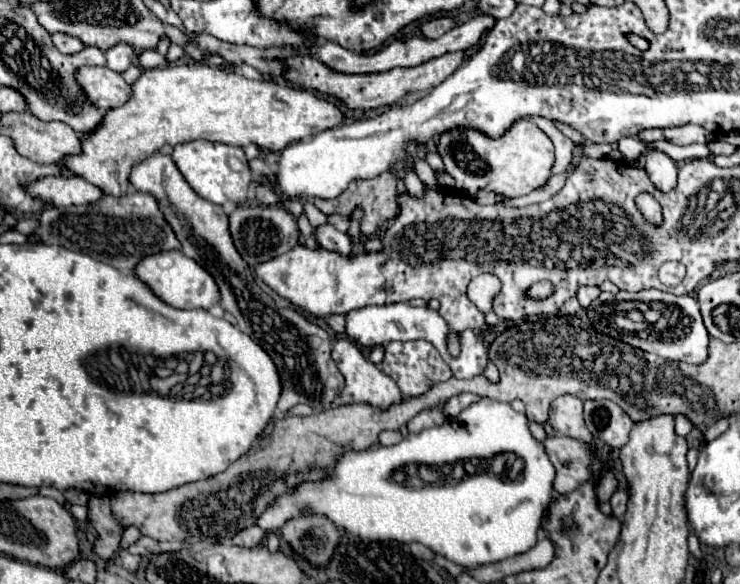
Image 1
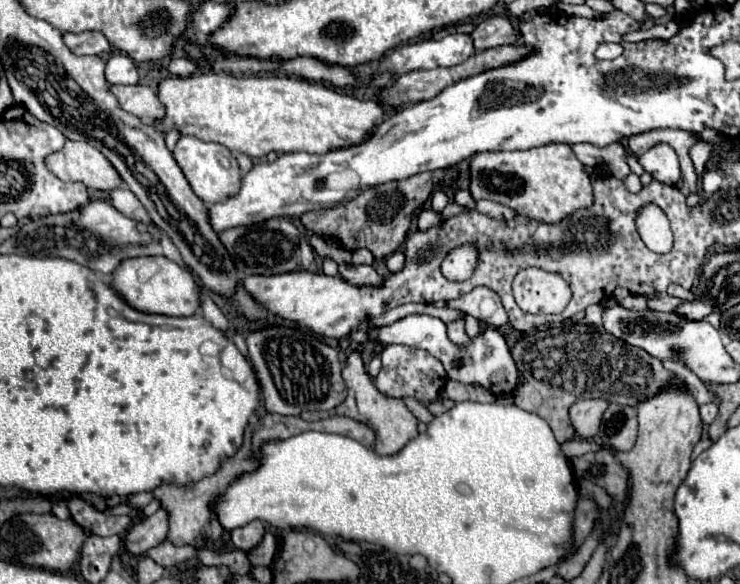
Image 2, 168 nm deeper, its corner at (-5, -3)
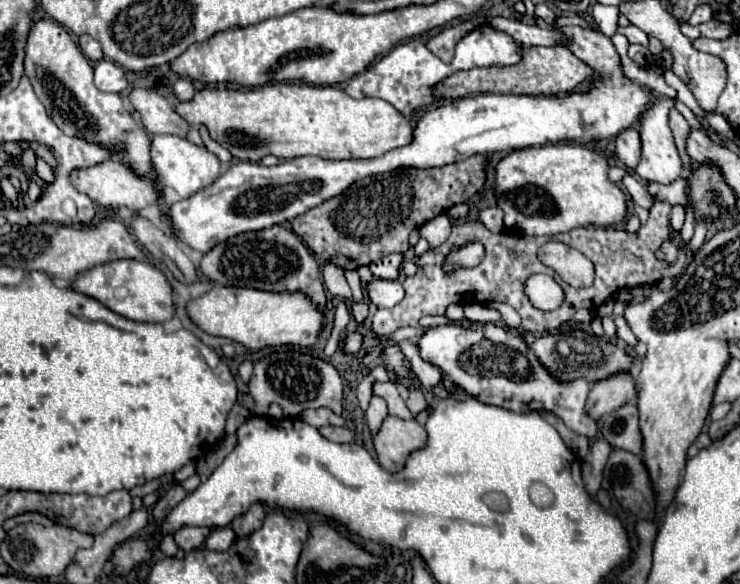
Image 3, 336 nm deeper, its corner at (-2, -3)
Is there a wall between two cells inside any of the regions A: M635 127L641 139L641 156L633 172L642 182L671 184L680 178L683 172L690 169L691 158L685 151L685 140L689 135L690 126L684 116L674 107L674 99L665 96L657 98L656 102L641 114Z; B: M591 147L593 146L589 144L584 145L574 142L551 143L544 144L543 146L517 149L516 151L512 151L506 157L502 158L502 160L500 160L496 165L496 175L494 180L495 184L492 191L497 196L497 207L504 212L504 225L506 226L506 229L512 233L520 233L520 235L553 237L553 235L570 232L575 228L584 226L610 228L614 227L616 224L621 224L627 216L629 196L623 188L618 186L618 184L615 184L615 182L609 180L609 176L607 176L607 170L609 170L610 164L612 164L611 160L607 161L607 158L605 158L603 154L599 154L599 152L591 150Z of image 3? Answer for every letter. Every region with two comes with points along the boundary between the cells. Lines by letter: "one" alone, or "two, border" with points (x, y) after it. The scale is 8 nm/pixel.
A: two, border (673, 107), (668, 112), (668, 126), (685, 170)
B: one

